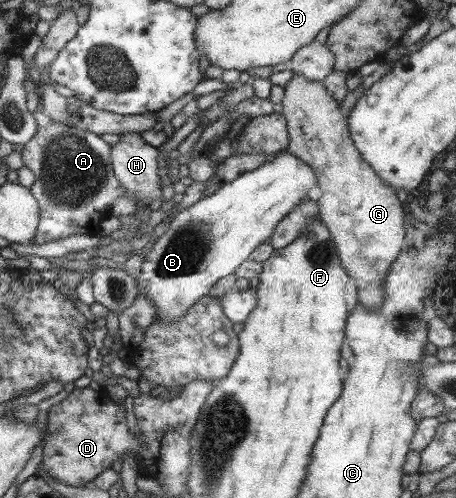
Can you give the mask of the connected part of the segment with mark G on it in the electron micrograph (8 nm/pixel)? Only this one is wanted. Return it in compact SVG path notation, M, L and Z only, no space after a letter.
M294 74L289 83L284 86L285 95L283 101L283 115L287 120L287 129L290 137L290 144L285 149L299 159L302 159L308 166L316 170L321 188L321 198L319 199L319 215L323 226L327 227L331 238L335 242L341 267L345 273L354 277L358 284L358 302L378 310L383 303L384 292L382 291L382 279L389 274L391 265L397 261L401 254L402 247L405 246L407 224L405 217L407 207L402 205L396 197L393 187L387 187L387 183L381 179L375 170L363 159L357 151L353 140L350 138L350 131L341 114L339 104L327 92L323 82L309 81L302 75Z

